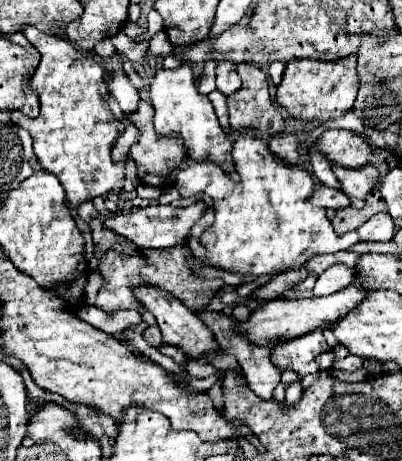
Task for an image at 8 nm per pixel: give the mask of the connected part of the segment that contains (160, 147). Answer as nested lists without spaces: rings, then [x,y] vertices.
[[[140,100],[140,108],[128,116],[128,120],[132,120],[132,124],[138,128],[140,132],[140,140],[138,144],[134,144],[130,148],[130,158],[136,162],[136,170],[138,170],[138,178],[144,182],[144,184],[150,184],[150,186],[170,186],[174,182],[174,172],[176,170],[182,170],[186,168],[186,150],[184,150],[184,144],[182,144],[182,138],[180,136],[164,136],[160,138],[156,132],[154,132],[154,124],[152,124],[152,118],[154,118],[154,108],[148,100]]]

